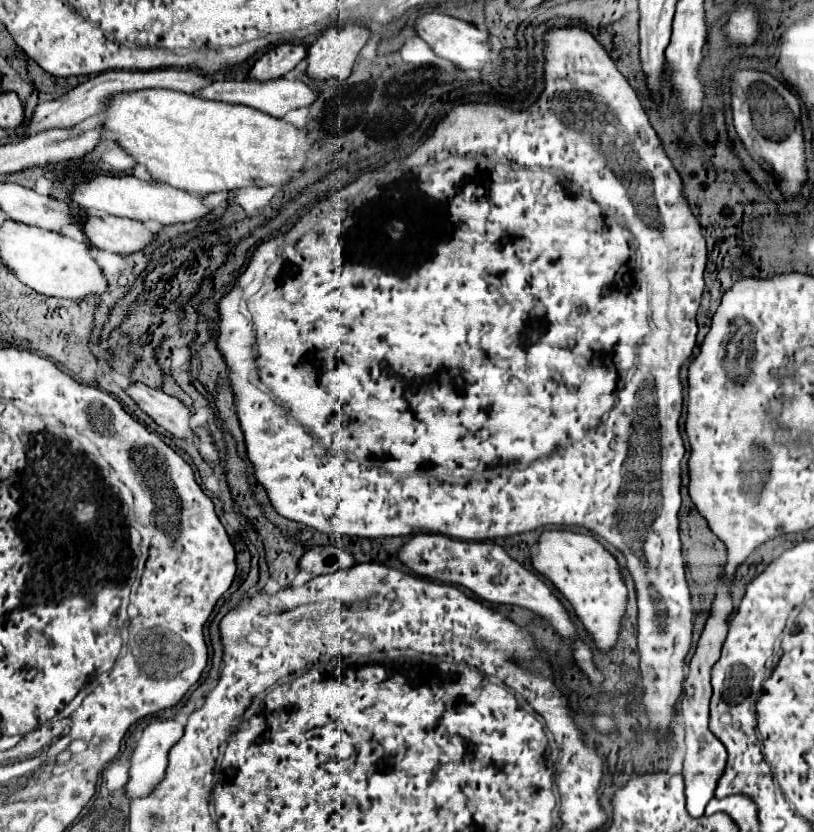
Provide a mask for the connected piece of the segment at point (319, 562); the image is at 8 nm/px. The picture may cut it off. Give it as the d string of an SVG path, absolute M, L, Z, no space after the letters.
M315 546L307 550L299 560L299 568L311 572L313 576L331 574L339 568L351 568L353 564L355 560L351 552L341 546Z

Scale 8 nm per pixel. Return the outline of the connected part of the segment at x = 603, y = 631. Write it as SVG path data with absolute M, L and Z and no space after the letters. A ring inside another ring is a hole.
M545 530L537 540L537 552L531 554L531 566L539 574L547 576L553 582L553 586L557 590L561 590L561 594L569 600L569 604L573 606L581 624L585 626L585 630L593 638L593 644L597 646L597 650L609 652L617 644L621 624L623 624L625 614L627 614L627 600L629 600L629 590L627 590L625 580L621 576L619 564L609 554L609 550L605 550L603 544L599 540L595 540L591 534L575 534L569 530Z

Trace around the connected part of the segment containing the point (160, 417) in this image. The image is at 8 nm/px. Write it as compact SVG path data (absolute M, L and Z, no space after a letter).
M133 382L131 386L125 388L125 392L135 400L135 404L147 416L151 416L161 428L165 428L173 436L185 438L191 432L191 428L189 428L191 412L177 398L173 398L161 390L149 388L141 382Z

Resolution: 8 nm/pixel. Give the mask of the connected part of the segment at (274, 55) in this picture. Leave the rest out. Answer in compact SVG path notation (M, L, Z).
M279 44L265 52L253 66L251 78L255 80L275 80L291 72L307 56L307 46L303 44Z

